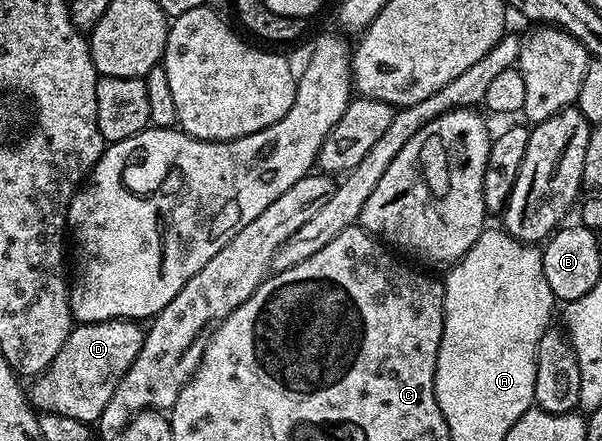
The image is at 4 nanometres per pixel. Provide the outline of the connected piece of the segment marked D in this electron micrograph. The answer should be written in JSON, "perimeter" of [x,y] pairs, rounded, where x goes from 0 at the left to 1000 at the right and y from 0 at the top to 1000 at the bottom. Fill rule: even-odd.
{"perimeter":[[[176,726],[120,741],[115,766],[108,766],[108,785],[95,794],[95,812],[50,864],[53,925],[156,964],[181,902],[188,902],[188,884],[194,884],[201,857],[208,857],[228,803],[234,803],[239,760],[239,746],[223,726]]]}

